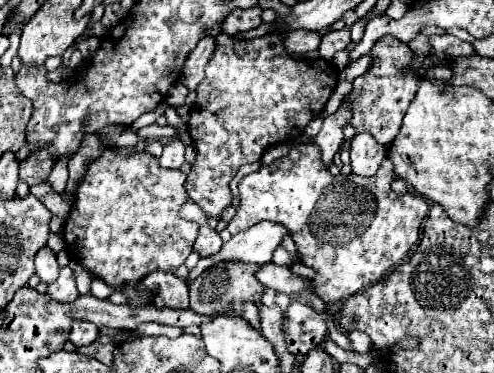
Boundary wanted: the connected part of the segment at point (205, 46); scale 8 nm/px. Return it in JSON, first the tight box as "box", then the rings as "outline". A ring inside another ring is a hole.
{"box":[181,36,215,90],"outline":[[[205,36],[195,52],[191,52],[191,56],[185,62],[183,74],[181,74],[181,82],[187,86],[187,90],[197,90],[199,82],[205,78],[205,66],[211,58],[211,52],[215,50],[215,38],[213,36]]]}

